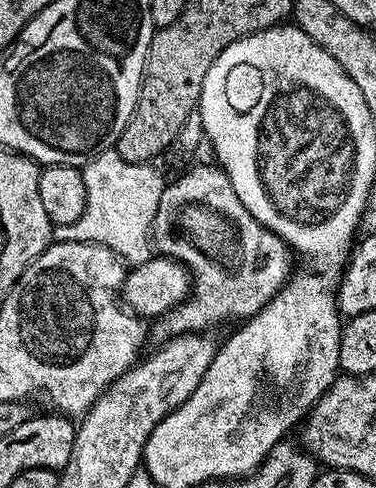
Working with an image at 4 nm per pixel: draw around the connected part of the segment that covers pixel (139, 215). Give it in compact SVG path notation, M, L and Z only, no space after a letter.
M117 148L93 157L88 164L81 166L86 192L84 215L80 215L76 223L53 226L53 240L88 241L92 245L108 247L127 266L144 263L152 255L156 207L160 207L160 195L164 188L164 180L154 167L150 163L133 165L120 159Z

